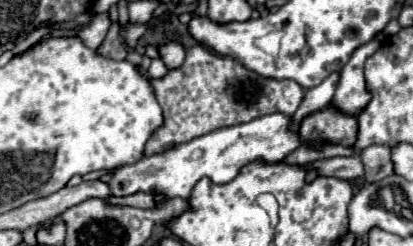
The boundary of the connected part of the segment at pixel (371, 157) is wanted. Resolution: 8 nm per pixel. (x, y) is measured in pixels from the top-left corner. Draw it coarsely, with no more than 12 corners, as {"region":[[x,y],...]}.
{"region":[[368,146],[360,154],[366,182],[394,174],[388,146]]}

